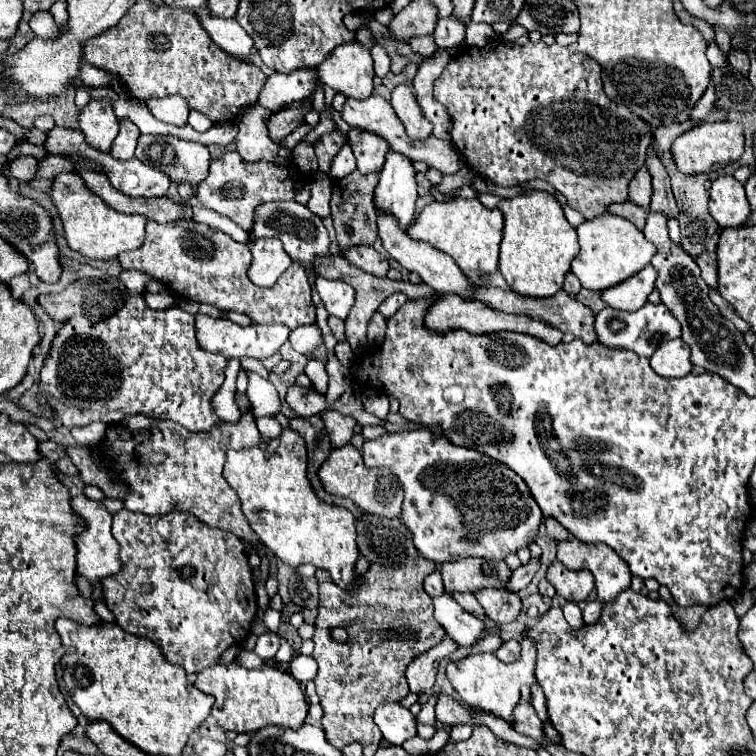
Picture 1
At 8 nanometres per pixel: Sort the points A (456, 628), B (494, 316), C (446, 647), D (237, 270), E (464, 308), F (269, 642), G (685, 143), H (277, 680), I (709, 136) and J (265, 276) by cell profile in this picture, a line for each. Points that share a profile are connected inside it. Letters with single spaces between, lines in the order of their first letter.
A
B E
C
D
F
G I
H
J

